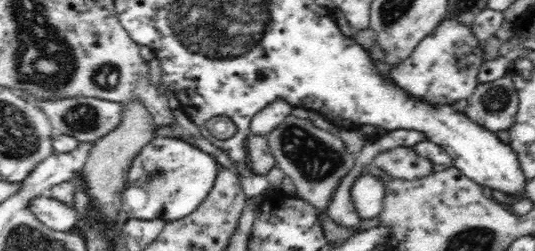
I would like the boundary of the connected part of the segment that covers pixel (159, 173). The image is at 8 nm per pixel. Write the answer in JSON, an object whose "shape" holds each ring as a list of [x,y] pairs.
{"shape":[[[157,136],[147,145],[143,145],[143,149],[137,154],[127,173],[126,187],[122,189],[123,213],[126,213],[128,218],[164,219],[167,222],[192,214],[210,194],[218,169],[219,165],[213,156],[185,140]]]}

